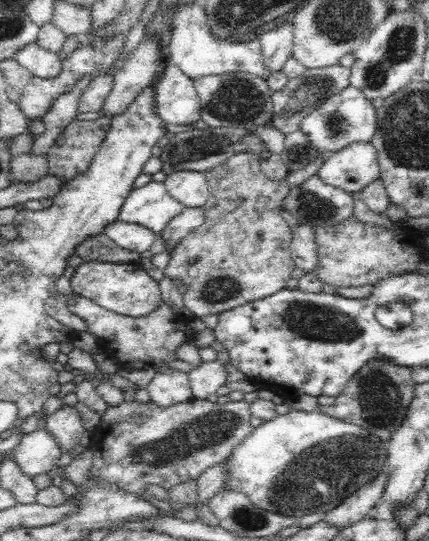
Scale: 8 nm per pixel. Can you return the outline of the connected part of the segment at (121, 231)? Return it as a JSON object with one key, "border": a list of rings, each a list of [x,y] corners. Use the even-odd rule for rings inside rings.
{"border":[[[117,220],[109,224],[103,233],[119,248],[148,255],[155,234],[149,228]]]}

